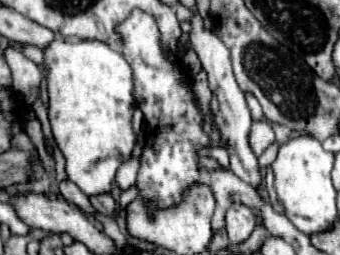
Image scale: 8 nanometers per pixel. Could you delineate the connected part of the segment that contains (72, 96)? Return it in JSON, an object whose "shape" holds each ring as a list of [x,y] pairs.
{"shape":[[[53,39],[43,49],[43,65],[47,69],[47,93],[49,93],[49,121],[53,137],[67,159],[69,179],[87,195],[107,193],[113,185],[115,171],[121,163],[131,159],[137,135],[131,129],[131,117],[135,111],[133,99],[133,75],[129,63],[119,51],[101,41],[65,41]]]}

